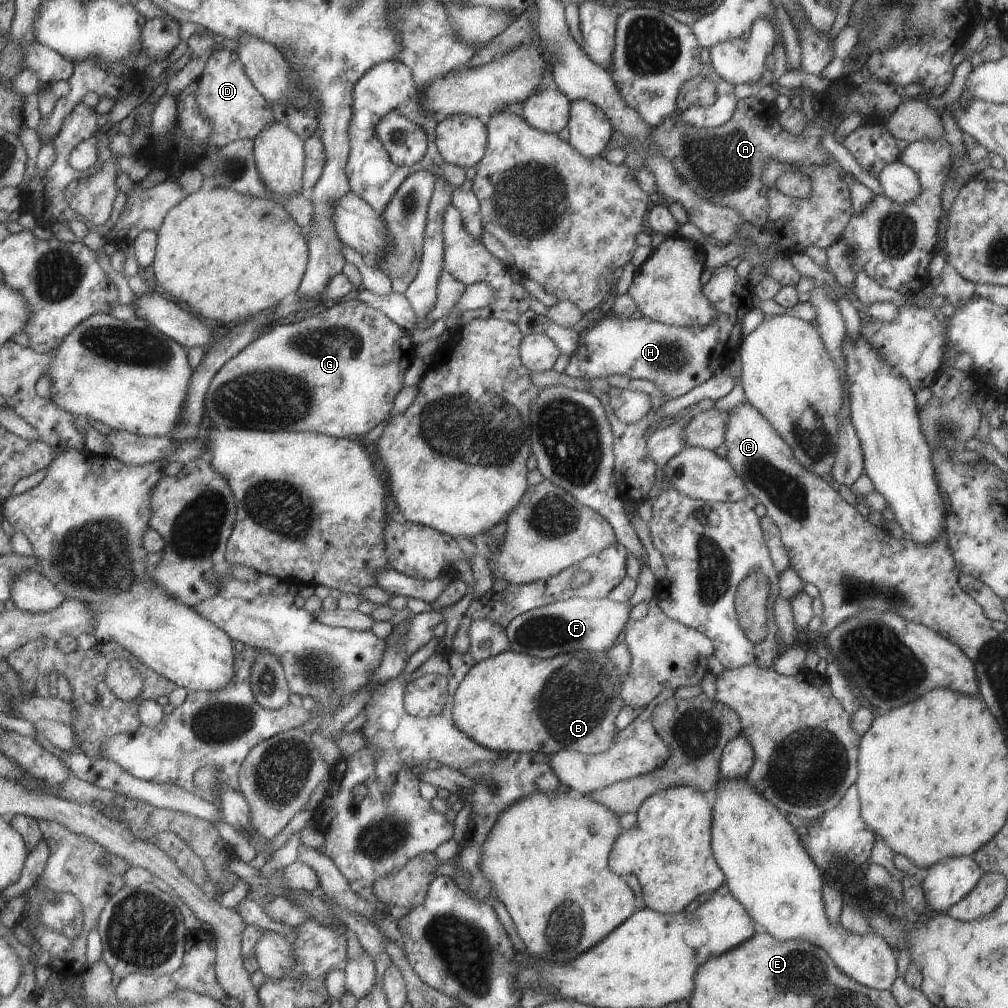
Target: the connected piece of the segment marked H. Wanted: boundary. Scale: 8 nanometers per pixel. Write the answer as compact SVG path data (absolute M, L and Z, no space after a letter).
M725 263L712 270L711 277L702 286L702 291L705 298L713 303L716 312L716 317L710 323L676 327L640 315L633 319L617 317L610 313L603 315L595 326L588 327L579 334L577 348L570 354L565 374L589 381L611 375L651 381L662 392L665 401L680 397L695 386L703 384L713 376L717 368L727 366L731 357L737 354L740 339L746 331L744 314L751 307L753 294L746 280L740 279L735 273L734 263Z

